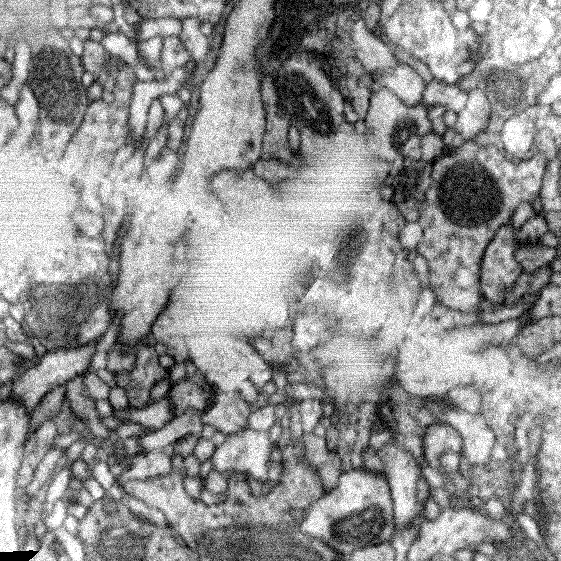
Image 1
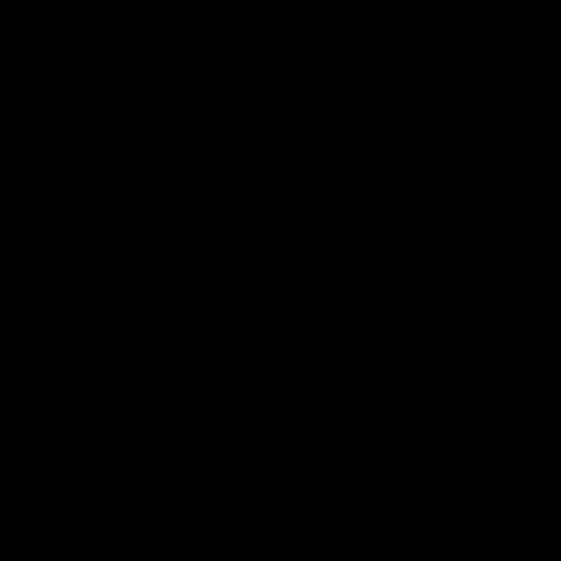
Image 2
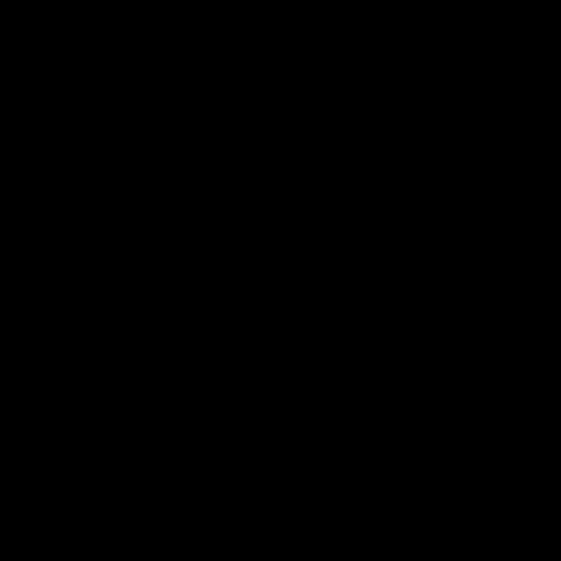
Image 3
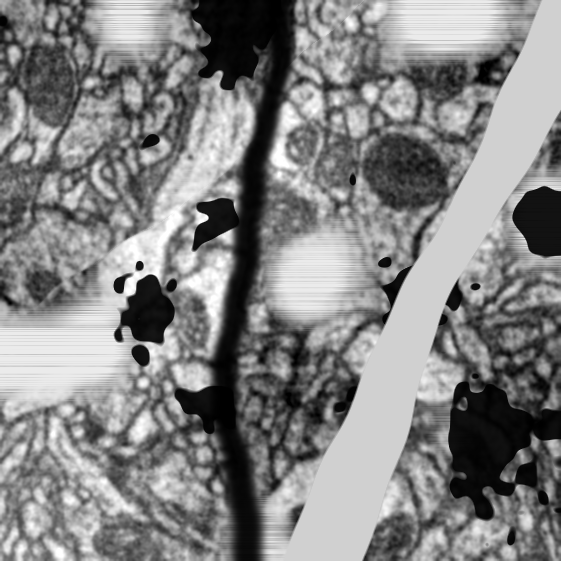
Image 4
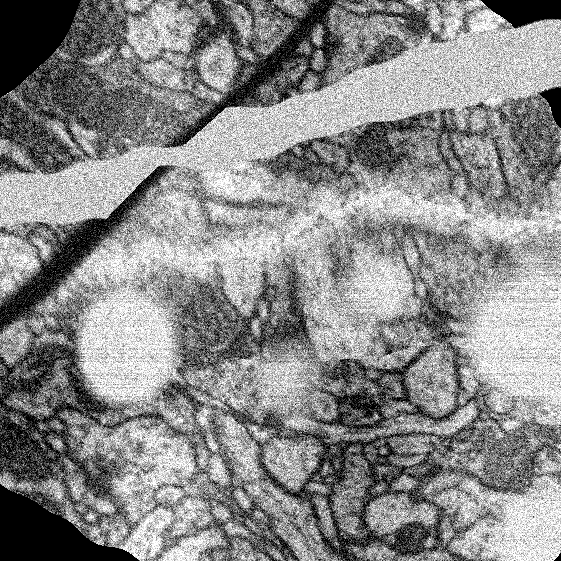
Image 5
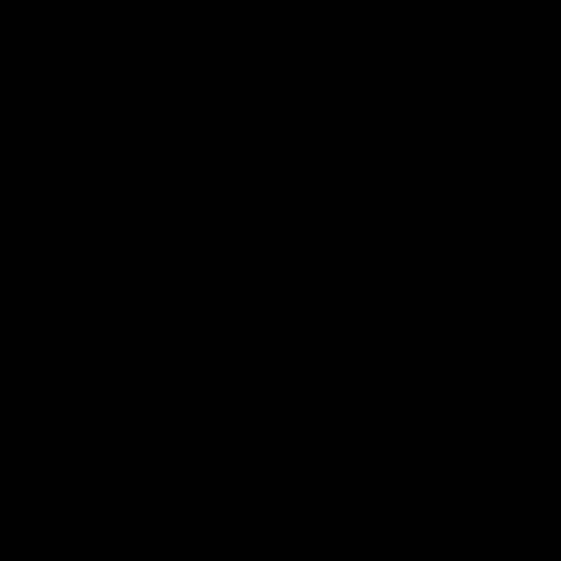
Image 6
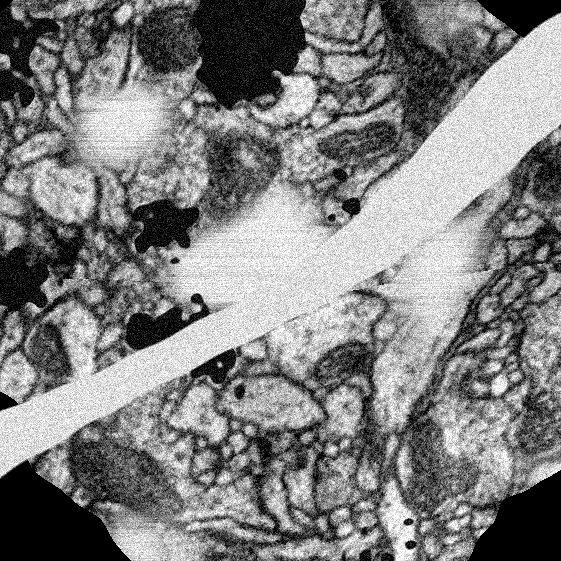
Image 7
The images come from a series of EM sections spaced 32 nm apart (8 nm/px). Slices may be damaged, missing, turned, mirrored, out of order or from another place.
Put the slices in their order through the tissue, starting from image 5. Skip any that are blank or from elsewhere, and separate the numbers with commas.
5, 4, 7, 1

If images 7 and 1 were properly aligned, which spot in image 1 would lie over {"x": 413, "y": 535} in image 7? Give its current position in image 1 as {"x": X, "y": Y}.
{"x": 42, "y": 364}

